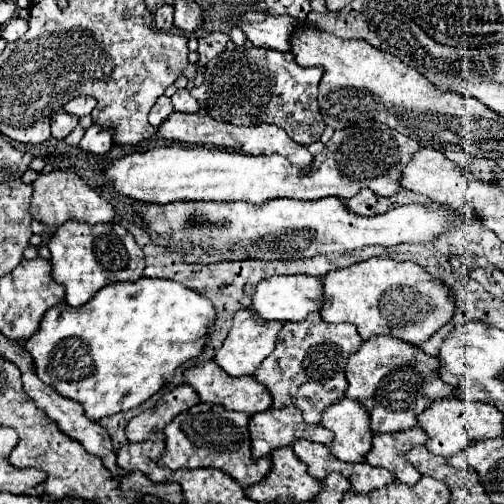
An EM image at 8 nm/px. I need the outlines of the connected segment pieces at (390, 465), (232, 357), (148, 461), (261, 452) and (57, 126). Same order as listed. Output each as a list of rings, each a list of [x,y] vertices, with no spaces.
[[[419,426],[395,434],[375,434],[373,446],[365,456],[365,462],[371,466],[381,466],[389,470],[399,482],[413,486],[421,478],[421,474],[405,460],[405,452],[415,444],[425,444],[425,442],[427,434]]]
[[[239,310],[239,312],[235,312],[233,326],[227,332],[227,338],[225,338],[223,346],[215,352],[213,360],[231,376],[251,376],[259,368],[263,358],[273,352],[275,338],[277,338],[277,332],[279,332],[281,326],[283,324],[275,322],[275,320],[271,320],[271,322],[261,320],[251,310]]]
[[[147,440],[147,442],[137,442],[137,444],[125,444],[119,452],[117,452],[117,464],[131,472],[131,470],[139,470],[145,476],[149,476],[149,480],[153,482],[165,482],[169,480],[169,476],[173,474],[167,468],[159,468],[157,460],[161,456],[165,448],[163,440]]]
[[[285,406],[283,410],[279,408],[269,408],[267,412],[257,412],[251,416],[251,422],[249,422],[249,436],[251,436],[251,456],[253,458],[263,458],[263,456],[269,456],[271,450],[275,448],[281,448],[281,446],[291,446],[291,442],[295,438],[307,438],[307,440],[315,440],[315,442],[321,442],[321,444],[329,444],[333,434],[331,430],[323,428],[321,424],[319,426],[311,426],[307,422],[303,422],[303,414],[299,408],[295,406]]]
[[[57,110],[51,118],[51,134],[59,140],[63,140],[75,126],[77,126],[77,116],[73,114],[67,114],[65,110]]]

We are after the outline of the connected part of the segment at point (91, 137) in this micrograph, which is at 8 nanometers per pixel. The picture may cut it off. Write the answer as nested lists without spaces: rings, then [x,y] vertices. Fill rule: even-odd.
[[[91,126],[85,130],[85,136],[81,138],[79,142],[79,148],[85,150],[85,152],[91,152],[91,154],[105,154],[113,148],[113,142],[111,142],[113,134],[111,134],[111,128],[107,126]]]

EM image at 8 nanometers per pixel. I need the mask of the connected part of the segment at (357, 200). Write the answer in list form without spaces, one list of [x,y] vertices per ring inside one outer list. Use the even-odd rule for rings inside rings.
[[[361,190],[355,198],[347,200],[347,206],[351,212],[355,214],[363,214],[363,216],[373,216],[377,214],[377,194],[371,194],[371,190]]]

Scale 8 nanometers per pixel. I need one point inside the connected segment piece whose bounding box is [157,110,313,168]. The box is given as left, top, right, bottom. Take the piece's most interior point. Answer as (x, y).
(199, 129)

